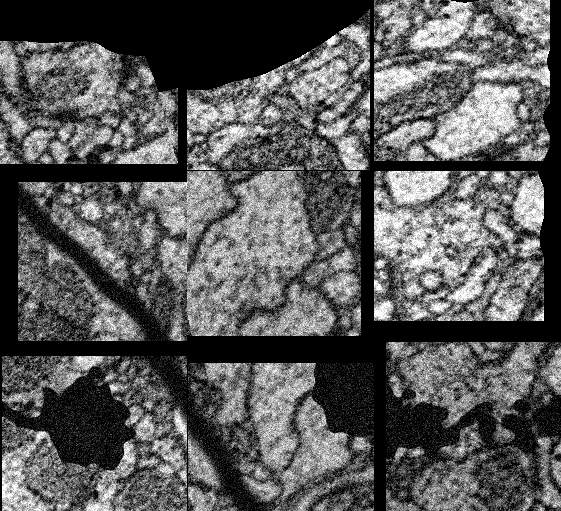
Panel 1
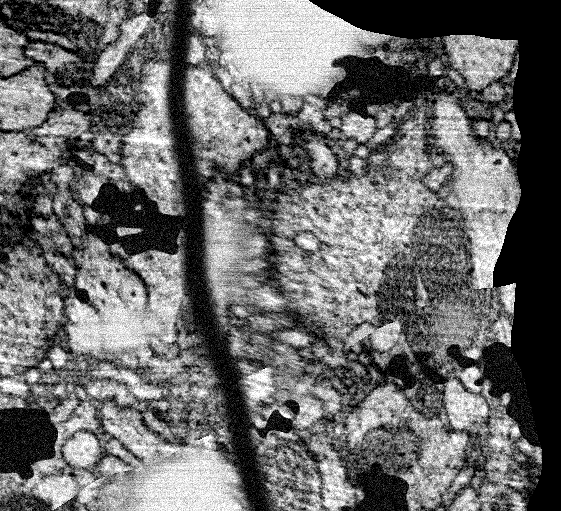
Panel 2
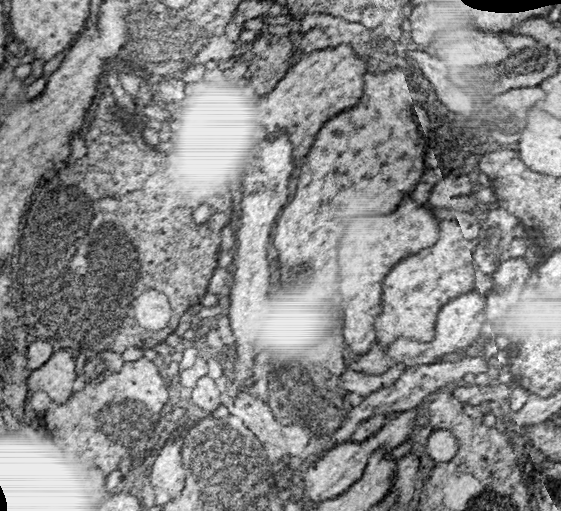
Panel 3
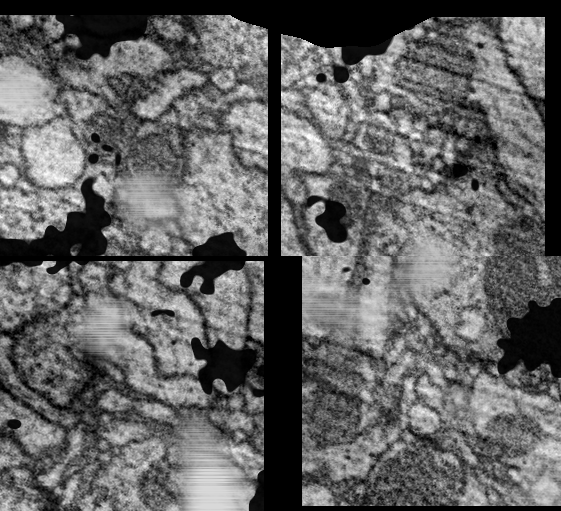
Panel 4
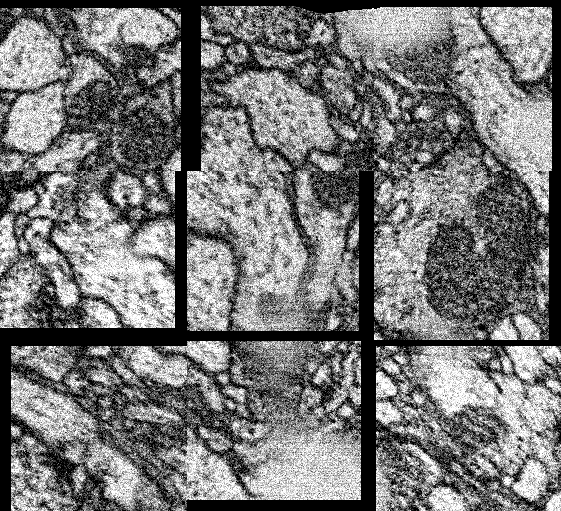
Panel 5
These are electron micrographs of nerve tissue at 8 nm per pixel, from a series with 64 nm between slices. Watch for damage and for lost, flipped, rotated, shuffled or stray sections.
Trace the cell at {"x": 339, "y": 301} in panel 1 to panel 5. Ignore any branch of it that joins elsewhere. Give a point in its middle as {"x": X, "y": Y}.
{"x": 126, "y": 190}

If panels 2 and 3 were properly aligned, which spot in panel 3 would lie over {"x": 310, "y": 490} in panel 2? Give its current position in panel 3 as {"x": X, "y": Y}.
{"x": 194, "y": 459}

